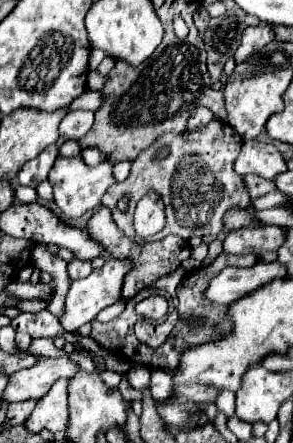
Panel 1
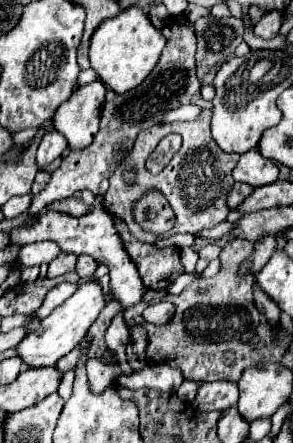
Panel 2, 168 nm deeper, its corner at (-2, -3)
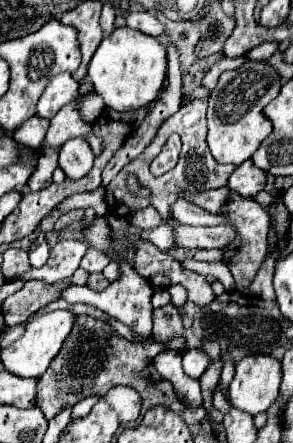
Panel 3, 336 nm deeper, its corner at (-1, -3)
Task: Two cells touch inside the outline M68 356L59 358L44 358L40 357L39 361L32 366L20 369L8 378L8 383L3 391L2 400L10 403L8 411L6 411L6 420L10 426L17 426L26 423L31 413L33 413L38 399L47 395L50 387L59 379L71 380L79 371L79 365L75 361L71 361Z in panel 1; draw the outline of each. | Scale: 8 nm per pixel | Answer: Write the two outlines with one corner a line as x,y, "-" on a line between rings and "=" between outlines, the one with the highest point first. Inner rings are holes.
68,356
59,358
40,357
32,366
20,369
8,378
2,400
13,403
28,399
41,399
59,379
71,380
79,371
79,365
=
28,399
27,401
13,402
8,405
8,411
6,411
6,420
10,426
17,426
19,424
26,423
31,413
33,413
34,407
36,407
38,400

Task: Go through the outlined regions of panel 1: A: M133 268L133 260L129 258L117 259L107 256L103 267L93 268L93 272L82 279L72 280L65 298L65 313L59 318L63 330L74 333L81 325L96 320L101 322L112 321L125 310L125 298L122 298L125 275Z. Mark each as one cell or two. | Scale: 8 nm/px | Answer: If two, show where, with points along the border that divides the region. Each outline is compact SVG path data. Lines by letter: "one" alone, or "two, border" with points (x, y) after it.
A: two, border (121, 295), (112, 304), (103, 308), (94, 319)

